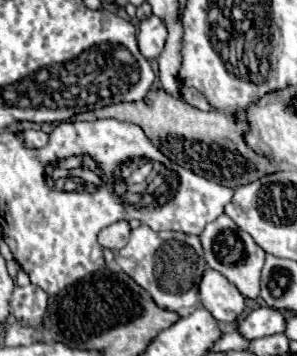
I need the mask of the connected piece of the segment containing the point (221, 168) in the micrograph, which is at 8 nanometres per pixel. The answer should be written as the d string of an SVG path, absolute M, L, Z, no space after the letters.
M152 88L144 100L112 104L106 108L82 112L72 120L98 120L98 118L116 118L130 124L138 124L146 132L148 140L166 158L174 160L176 164L182 164L184 168L188 164L192 172L230 188L248 184L252 180L258 180L262 174L280 170L278 166L270 166L268 158L258 156L244 144L242 140L242 132L246 130L244 122L236 122L230 114L226 116L226 112L216 112L216 110L202 112L184 102L182 98L166 94L162 88Z

